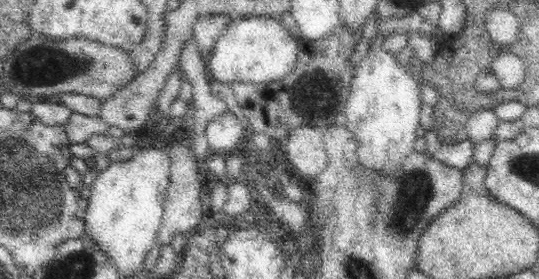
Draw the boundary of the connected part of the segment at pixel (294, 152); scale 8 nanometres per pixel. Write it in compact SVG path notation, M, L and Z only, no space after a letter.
M295 128L284 140L286 159L307 179L315 179L326 166L324 132L320 128Z

